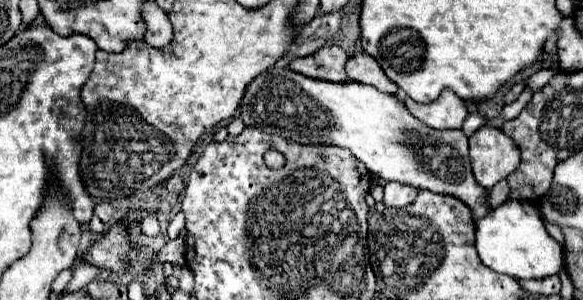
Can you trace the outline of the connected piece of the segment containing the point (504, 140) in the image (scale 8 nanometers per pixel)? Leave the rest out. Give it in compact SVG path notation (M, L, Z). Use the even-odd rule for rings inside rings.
M481 126L479 130L473 132L473 136L469 136L469 158L471 158L471 168L475 174L475 180L483 186L483 188L493 188L499 180L505 180L519 164L519 148L515 146L515 142L499 128L493 126Z

